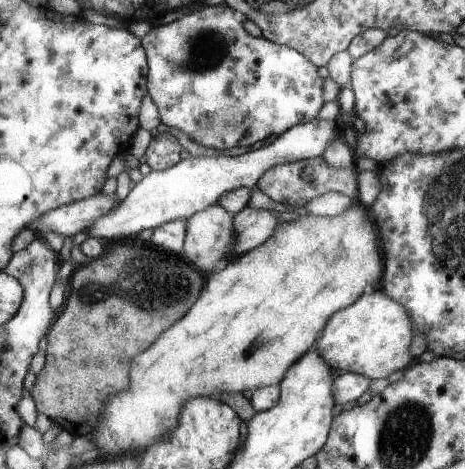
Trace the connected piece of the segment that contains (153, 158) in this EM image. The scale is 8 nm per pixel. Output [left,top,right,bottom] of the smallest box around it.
[146,132,181,171]

